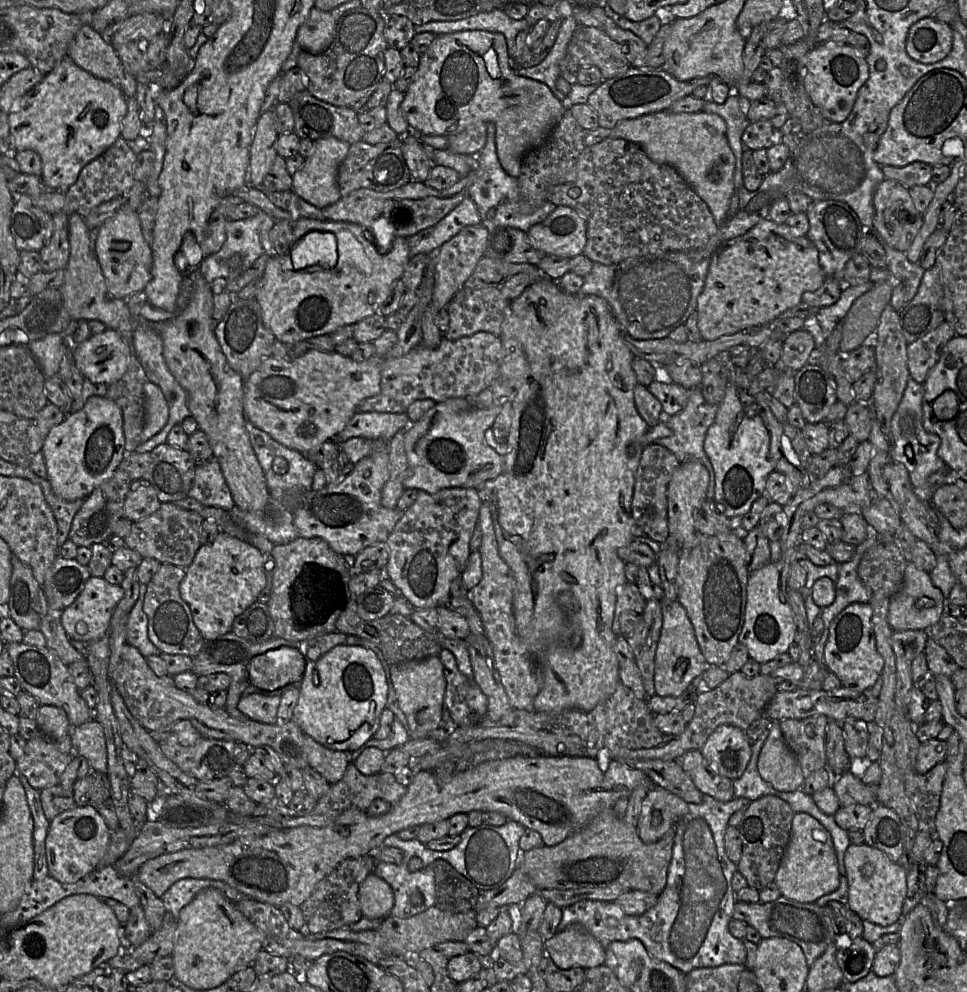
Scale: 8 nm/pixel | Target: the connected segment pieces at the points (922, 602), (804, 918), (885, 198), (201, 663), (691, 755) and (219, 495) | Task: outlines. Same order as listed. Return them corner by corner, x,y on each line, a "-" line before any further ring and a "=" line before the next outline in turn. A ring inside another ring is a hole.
907,562
904,580
900,590
891,598
888,609
888,623
893,631
929,630
943,614
944,595
927,573
=
780,896
767,903
746,903
736,901
732,918
745,921
754,927
762,938
786,938
797,943
803,950
808,967
819,958
828,945
836,940
832,919
825,914
823,907
815,903
802,903
=
884,179
876,188
873,202
875,207
873,234
883,245
904,253
907,252
923,225
923,214
920,214
915,208
909,189
897,181
-
896,210
908,211
912,215
913,220
900,222
895,216
=
232,632
226,633
218,638
210,641
205,641
204,646
192,660
193,666
191,671
199,676
210,675
214,673
226,673
231,678
231,683
227,689
227,701
225,709
237,708
237,704
241,698
253,694
259,693
265,695
265,690
256,688
251,685
247,678
247,666
252,658
257,655
263,654
269,650
279,649
282,646
294,647
294,643
289,642
283,638
271,637
262,643
252,643
248,640
238,637
=
700,750
686,752
678,762
691,777
695,787
703,794
721,802
728,802
735,798
733,780
713,771
=
216,457
196,466
188,497
205,506
218,507
228,512
234,508
231,491

